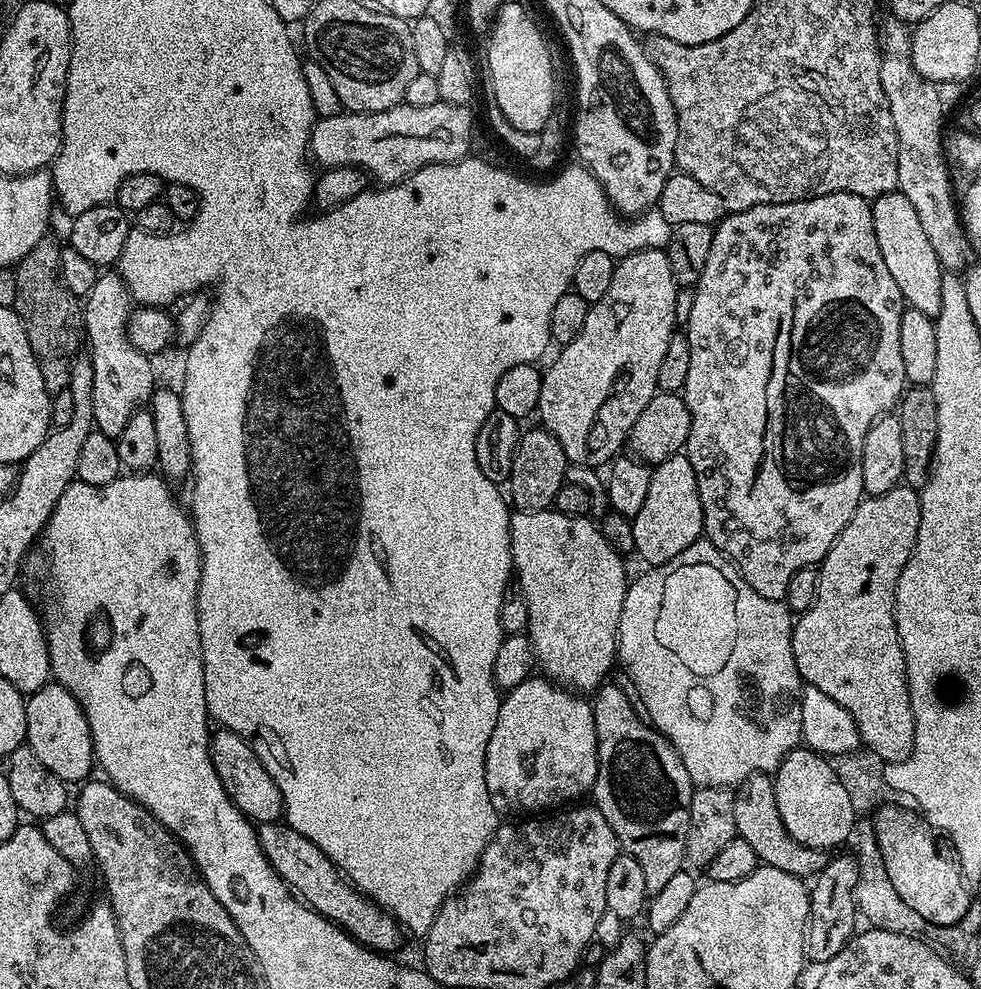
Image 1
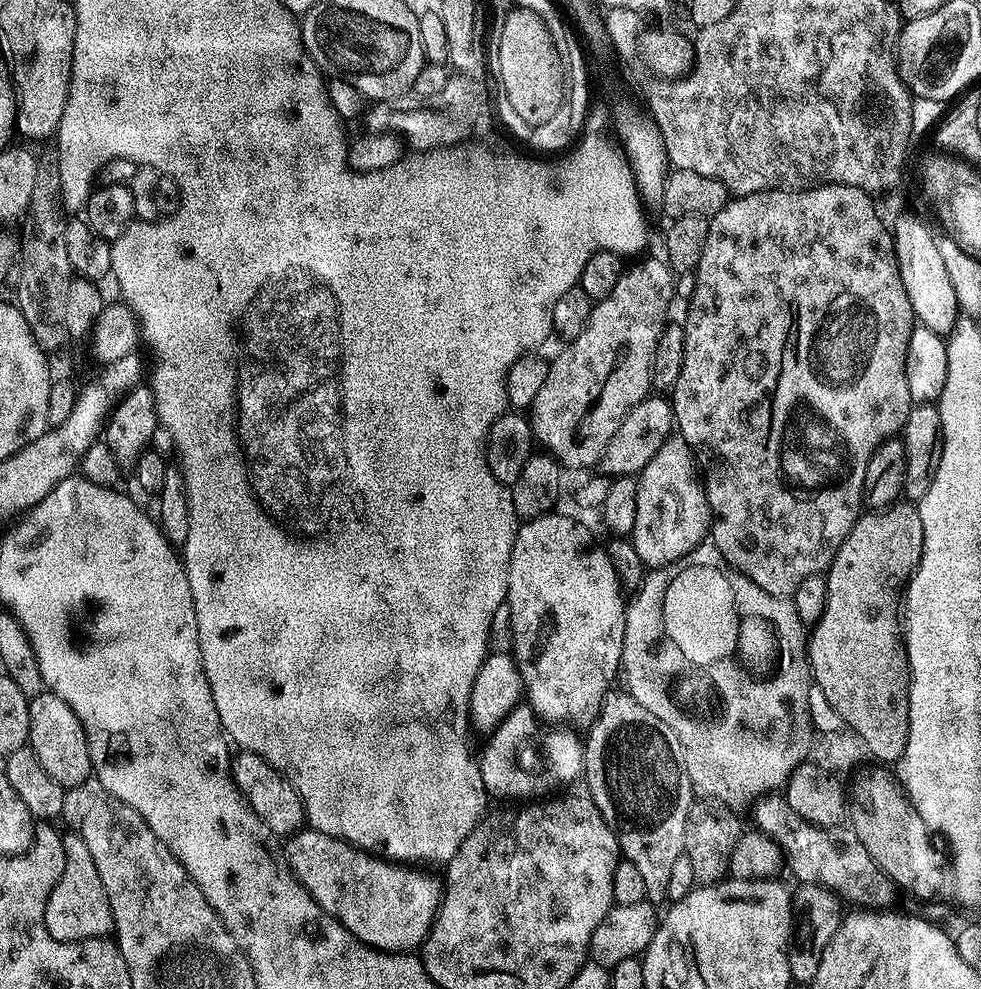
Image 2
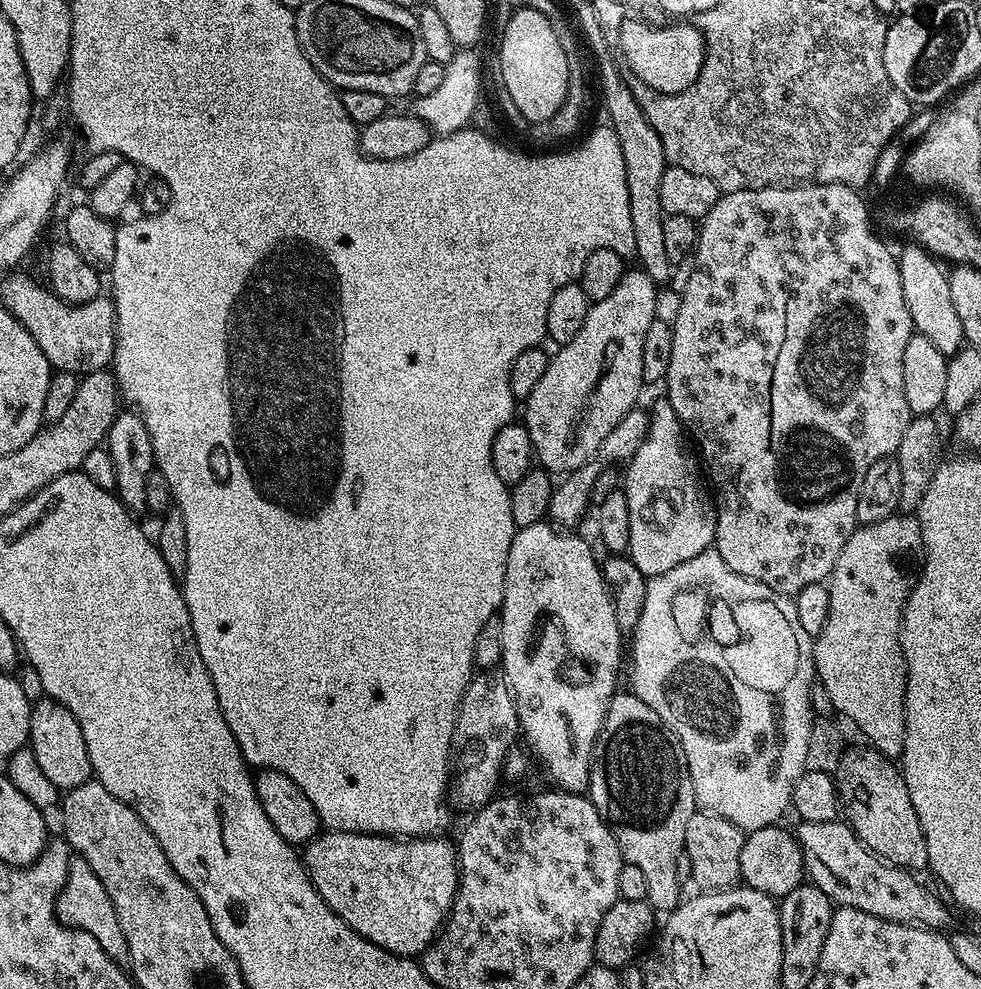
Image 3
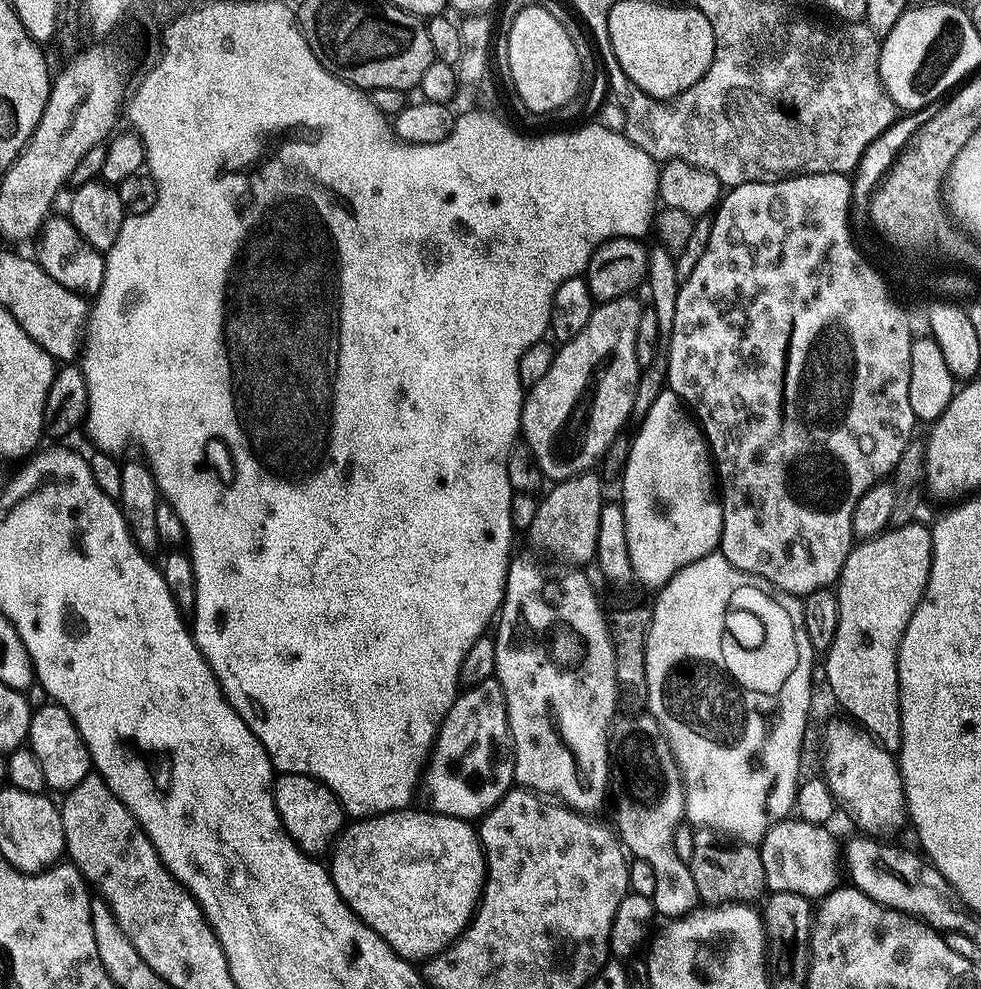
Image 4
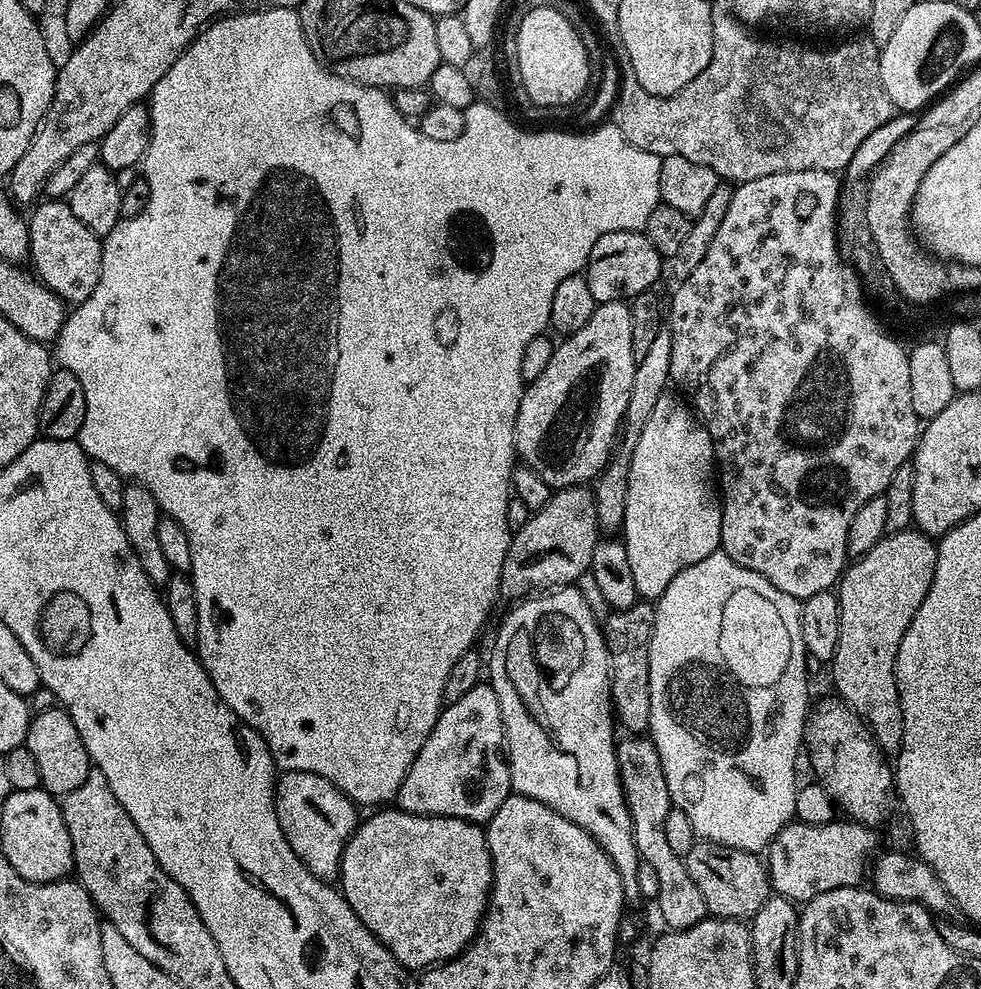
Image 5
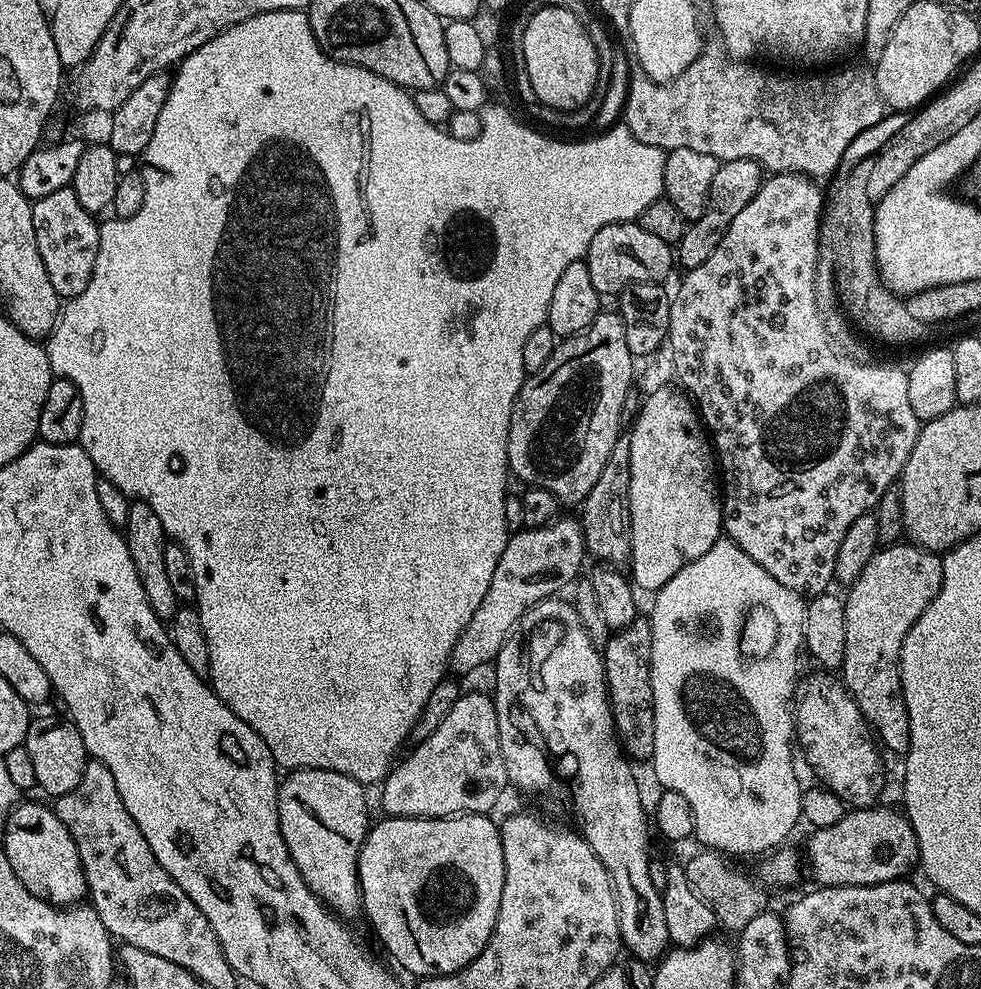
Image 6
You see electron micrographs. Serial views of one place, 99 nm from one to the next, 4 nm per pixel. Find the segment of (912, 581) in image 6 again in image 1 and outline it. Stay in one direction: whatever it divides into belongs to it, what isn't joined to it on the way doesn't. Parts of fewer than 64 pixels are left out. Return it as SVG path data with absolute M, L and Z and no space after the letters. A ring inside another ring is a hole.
M897 486L886 494L861 500L842 534L836 536L826 558L820 561L814 602L799 613L792 630L794 662L801 681L834 698L857 724L861 745L882 758L885 764L900 764L910 758L914 746L912 696L908 692L904 647L896 629L896 587L914 550L919 525L920 492L917 489Z

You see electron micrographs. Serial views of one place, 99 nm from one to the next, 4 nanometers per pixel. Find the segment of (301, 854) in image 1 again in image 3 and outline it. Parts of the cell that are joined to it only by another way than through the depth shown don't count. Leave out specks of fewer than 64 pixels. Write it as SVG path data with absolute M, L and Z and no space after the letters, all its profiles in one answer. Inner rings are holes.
M324 830L308 841L302 859L318 894L342 922L393 956L416 958L436 939L456 898L456 848L444 838L440 834L397 838Z

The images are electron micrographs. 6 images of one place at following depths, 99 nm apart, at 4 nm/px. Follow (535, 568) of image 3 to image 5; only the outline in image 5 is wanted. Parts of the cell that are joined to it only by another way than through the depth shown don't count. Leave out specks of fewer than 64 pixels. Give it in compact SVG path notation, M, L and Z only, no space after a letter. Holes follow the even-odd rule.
M576 586L557 587L555 590L548 590L543 594L536 594L531 598L521 599L511 606L513 608L505 614L504 621L501 622L500 629L496 632L496 641L492 644L492 657L486 660L486 676L491 683L494 694L498 694L498 706L502 710L504 743L506 745L506 759L508 762L508 779L510 781L511 791L515 795L534 798L538 802L550 806L558 814L562 814L562 818L570 818L570 822L582 826L582 830L589 832L600 843L600 849L608 855L610 862L614 862L614 866L622 878L625 901L639 901L641 894L638 890L636 875L638 874L638 866L642 861L636 849L636 843L634 842L630 810L624 801L624 791L620 785L620 771L616 765L618 736L612 733L612 724L614 728L614 713L612 710L610 653L604 644L604 634L601 625L597 623L594 614L591 613L590 606L587 605L586 598L583 597Z

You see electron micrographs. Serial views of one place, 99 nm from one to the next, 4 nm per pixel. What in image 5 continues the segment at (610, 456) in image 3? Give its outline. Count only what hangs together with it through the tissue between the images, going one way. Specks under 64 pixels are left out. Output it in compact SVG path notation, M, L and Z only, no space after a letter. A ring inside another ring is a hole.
M585 485L557 489L548 499L546 506L531 513L526 525L513 533L506 558L503 559L499 595L503 599L506 597L510 598L509 600L520 600L539 590L550 590L575 583L582 573L591 569L594 546L599 539L600 527L591 489Z

